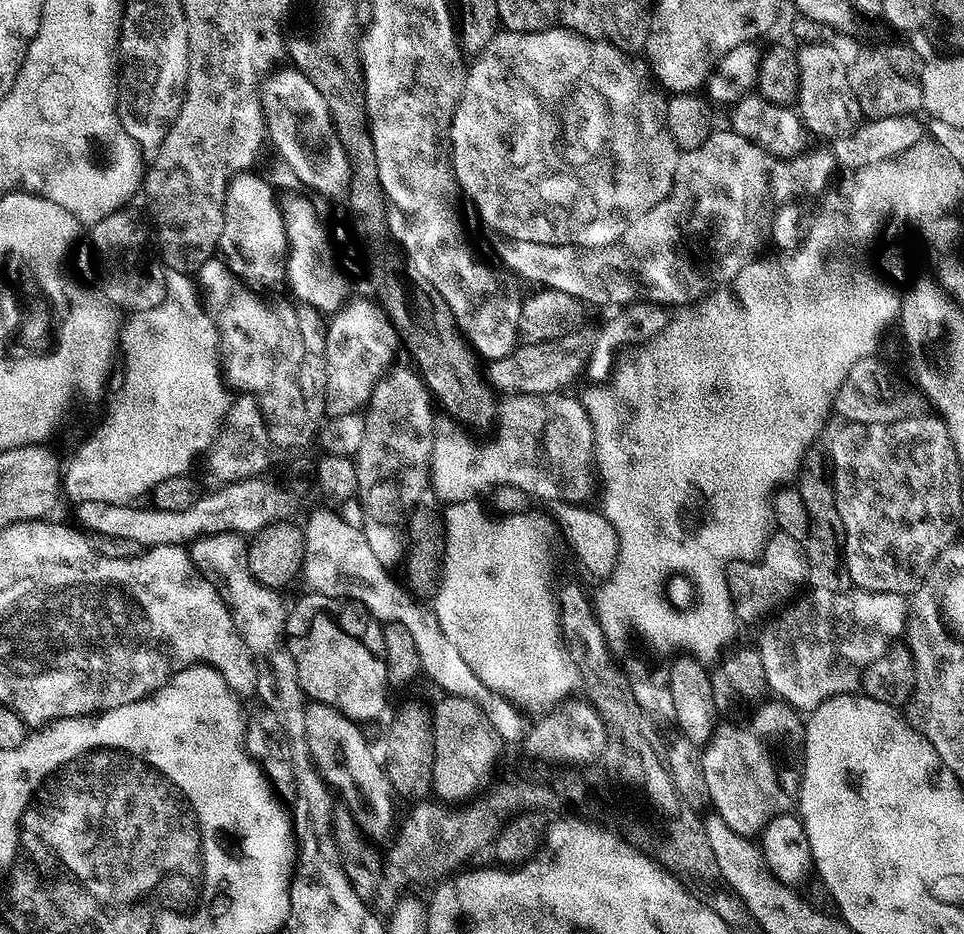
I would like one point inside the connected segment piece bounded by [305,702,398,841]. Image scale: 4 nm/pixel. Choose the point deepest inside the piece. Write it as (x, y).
(345, 761)

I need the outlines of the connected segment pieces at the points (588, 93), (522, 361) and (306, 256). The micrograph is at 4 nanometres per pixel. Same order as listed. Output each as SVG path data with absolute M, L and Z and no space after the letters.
M551 28L550 30L542 30L541 32L497 31L492 41L467 65L464 73L462 98L454 110L452 121L446 126L448 144L452 147L452 160L450 159L451 175L454 177L455 183L456 180L460 183L461 190L472 199L472 204L476 207L477 214L493 228L493 233L509 236L510 238L523 238L525 242L542 242L543 244L553 244L554 246L578 246L579 248L610 246L618 237L626 234L626 230L630 230L630 226L634 222L638 222L638 218L642 218L642 214L654 210L654 206L658 206L658 202L662 202L662 198L666 198L666 194L670 194L670 190L672 189L674 170L678 166L678 158L680 157L681 151L677 148L674 138L670 138L670 130L664 121L665 99L665 93L658 87L652 75L652 70L648 66L647 59L637 58L635 55L622 52L613 47L612 44L607 44L602 40L588 40L584 36L580 36L577 32L568 32L564 28Z
M585 330L571 332L569 336L564 336L561 340L552 340L546 344L521 343L516 351L511 352L509 356L503 356L497 360L491 361L488 367L488 380L500 392L511 394L513 396L551 396L565 391L567 384L572 383L578 376L585 371L588 358L591 355L593 333Z
M300 196L283 197L282 211L285 227L288 230L288 271L287 287L292 287L295 298L301 304L314 306L325 314L335 314L349 303L348 280L336 261L336 252L332 249L332 240L328 237L328 228L320 221L316 208Z

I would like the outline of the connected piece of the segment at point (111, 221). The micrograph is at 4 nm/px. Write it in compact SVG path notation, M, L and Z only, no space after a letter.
M120 209L106 218L100 219L91 227L92 242L102 262L103 299L115 309L126 310L127 313L152 310L165 301L167 283L163 277L158 279L142 275L140 260L146 246L146 232L143 224L129 210Z

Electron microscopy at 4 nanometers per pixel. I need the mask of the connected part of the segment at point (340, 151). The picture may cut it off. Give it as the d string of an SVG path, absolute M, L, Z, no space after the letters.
M295 67L275 71L265 83L262 94L266 134L276 147L279 159L290 166L293 177L320 196L343 197L352 183L352 161L342 146L340 135L332 121L326 98L318 94L318 86Z

